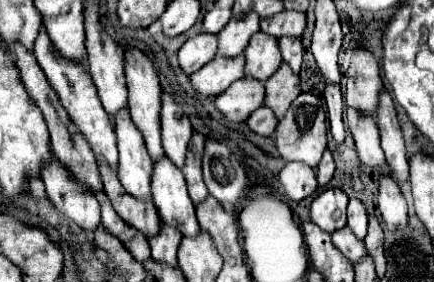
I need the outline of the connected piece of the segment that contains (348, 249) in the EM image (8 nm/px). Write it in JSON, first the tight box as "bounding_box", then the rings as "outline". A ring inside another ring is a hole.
{"bounding_box":[331,227,367,265],"outline":[[[343,227],[341,231],[335,231],[331,237],[333,237],[333,245],[335,245],[353,265],[359,263],[359,261],[367,255],[363,241],[359,241],[347,227]]]}

